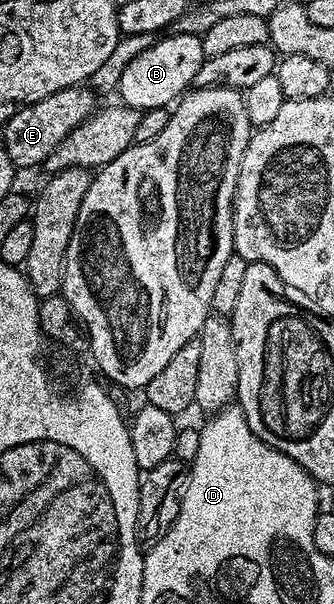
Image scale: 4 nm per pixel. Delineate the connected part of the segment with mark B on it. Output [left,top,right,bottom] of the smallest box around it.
[118,32,204,112]

